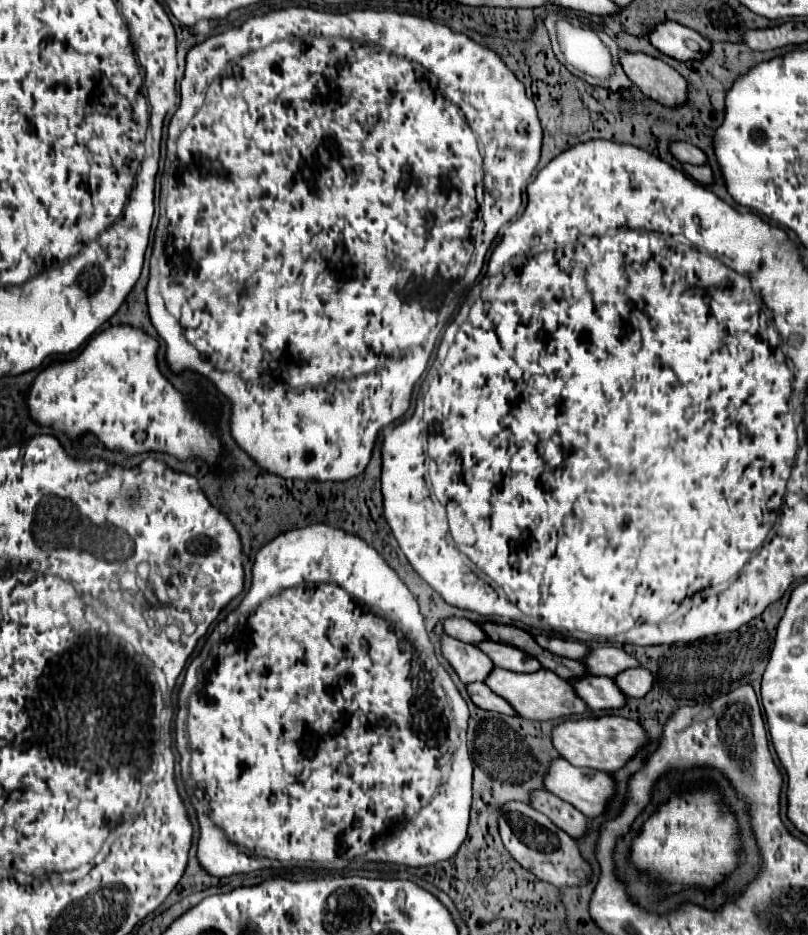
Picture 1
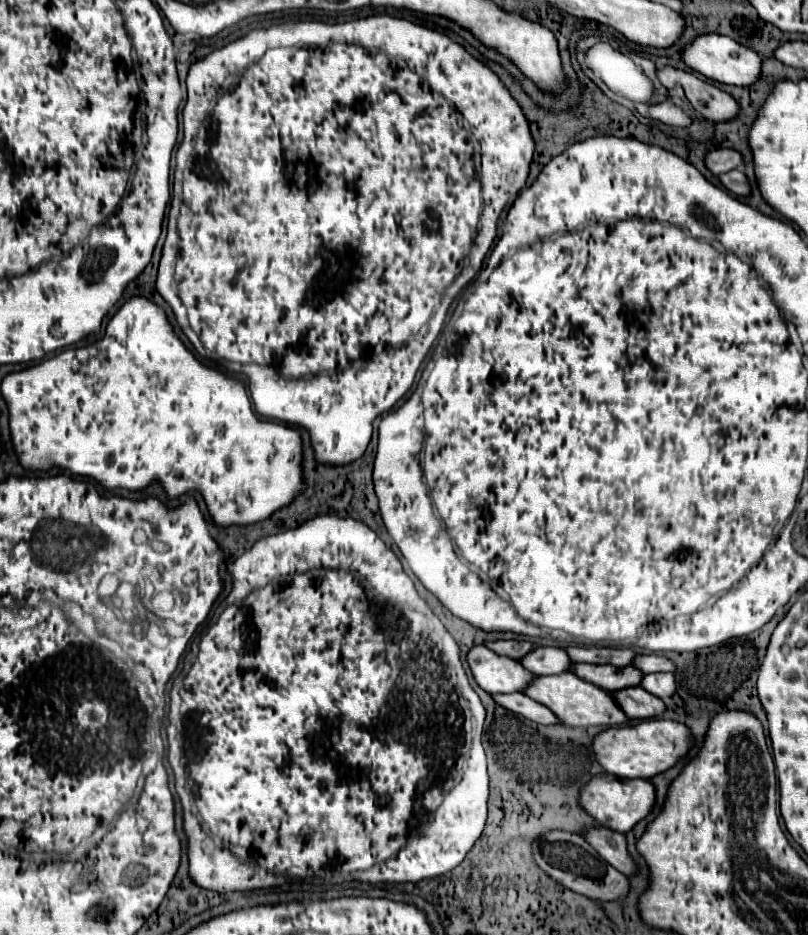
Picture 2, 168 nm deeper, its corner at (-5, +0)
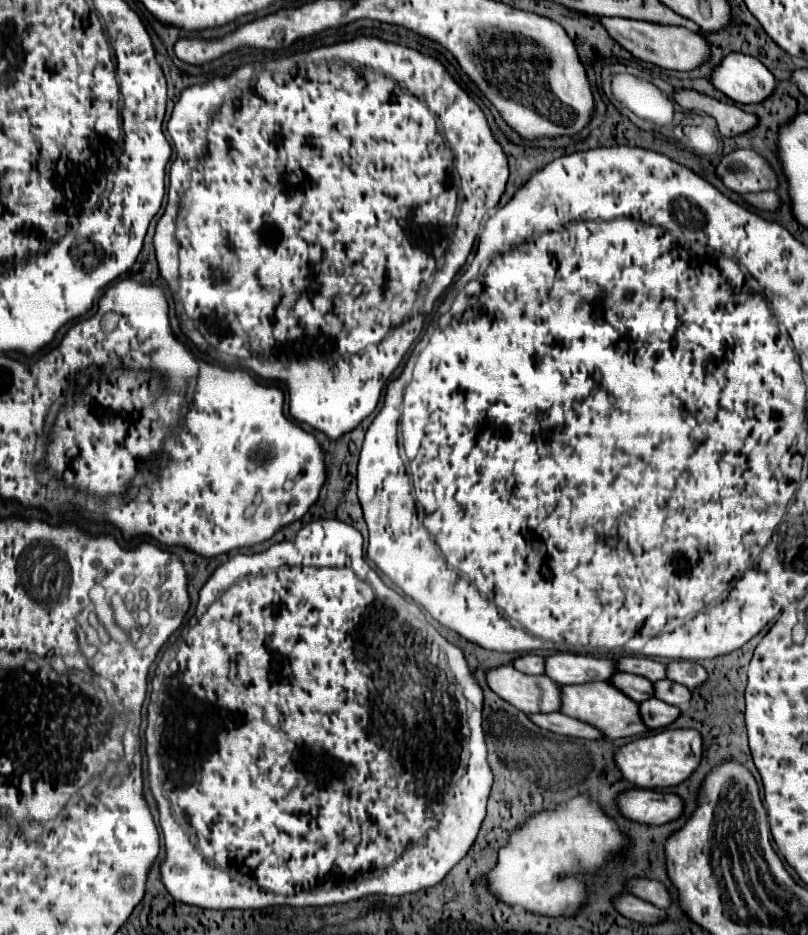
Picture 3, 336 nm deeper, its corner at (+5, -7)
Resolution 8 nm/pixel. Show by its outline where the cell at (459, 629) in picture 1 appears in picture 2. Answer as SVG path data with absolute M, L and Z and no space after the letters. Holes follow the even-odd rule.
M494 640L494 642L486 642L486 646L496 654L504 654L514 660L522 658L532 650L532 642L526 642L526 640Z

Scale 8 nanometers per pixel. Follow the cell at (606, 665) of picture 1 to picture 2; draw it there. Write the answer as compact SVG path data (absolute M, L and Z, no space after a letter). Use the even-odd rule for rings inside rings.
M636 654L634 662L632 662L638 670L642 670L642 674L650 674L650 672L674 672L674 664L658 654Z

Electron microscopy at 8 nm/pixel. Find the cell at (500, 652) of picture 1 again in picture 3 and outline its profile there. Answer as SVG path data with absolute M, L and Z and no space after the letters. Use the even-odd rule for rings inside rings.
M556 653L546 659L546 675L562 685L610 681L618 673L614 659L596 659L586 655Z

